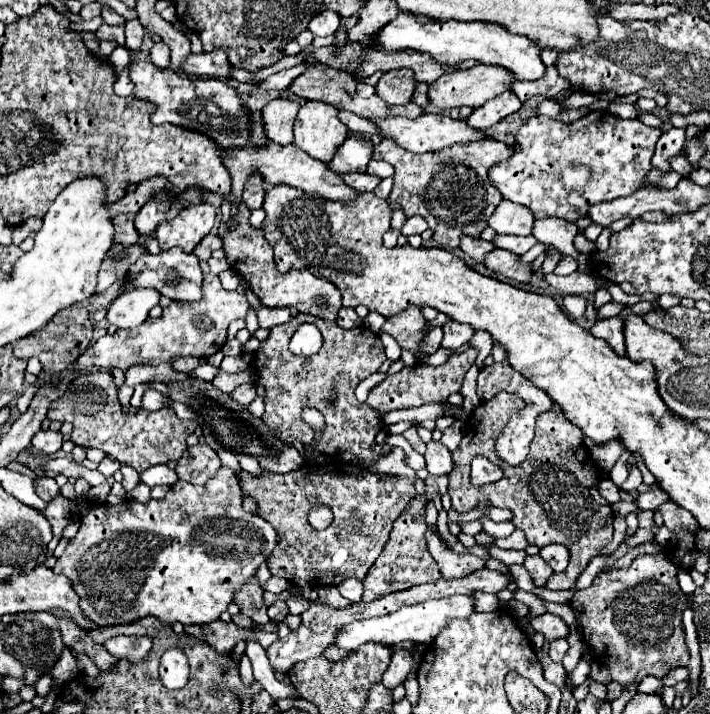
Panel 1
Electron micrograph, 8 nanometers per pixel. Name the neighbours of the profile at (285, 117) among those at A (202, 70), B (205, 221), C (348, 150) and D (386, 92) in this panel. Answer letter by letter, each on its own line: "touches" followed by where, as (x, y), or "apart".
A: apart
B: apart
C: apart
D: apart

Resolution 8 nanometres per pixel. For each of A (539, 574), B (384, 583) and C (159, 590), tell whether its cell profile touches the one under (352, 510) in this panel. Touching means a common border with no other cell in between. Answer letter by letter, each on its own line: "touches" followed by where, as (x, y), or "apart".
A: apart
B: touches (388, 535)
C: touches (275, 532)

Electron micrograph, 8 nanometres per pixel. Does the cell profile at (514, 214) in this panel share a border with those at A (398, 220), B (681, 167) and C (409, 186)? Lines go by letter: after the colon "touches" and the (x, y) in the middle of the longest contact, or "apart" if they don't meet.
A: apart
B: apart
C: touches (493, 212)

